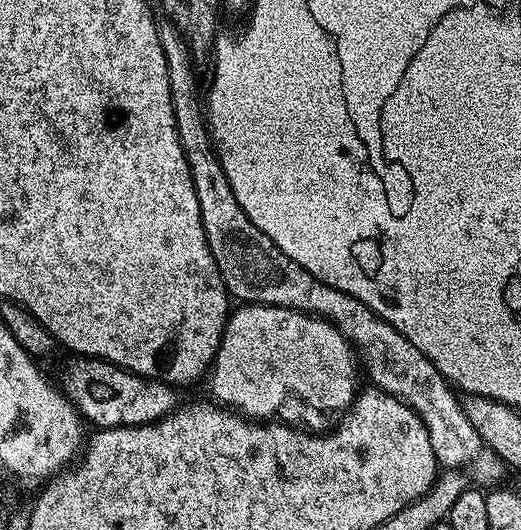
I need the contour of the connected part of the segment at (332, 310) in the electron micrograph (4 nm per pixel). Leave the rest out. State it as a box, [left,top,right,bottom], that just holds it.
[157,18,503,485]

